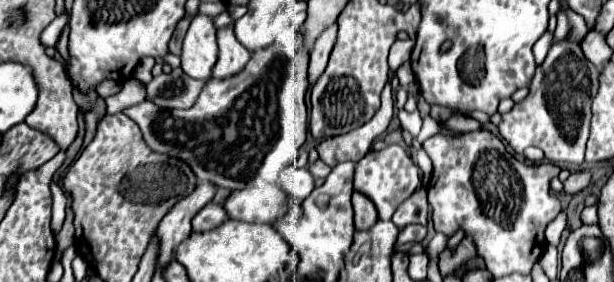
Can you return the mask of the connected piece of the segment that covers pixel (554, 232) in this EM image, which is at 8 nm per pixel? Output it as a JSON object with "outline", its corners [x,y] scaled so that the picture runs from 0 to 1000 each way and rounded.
{"outline":[[[912,748],[909,770],[906,770],[902,784],[896,784],[896,798],[889,805],[889,855],[893,855],[896,869],[906,869],[906,876],[909,876],[912,833],[915,833],[919,805],[922,805],[922,748]]]}

